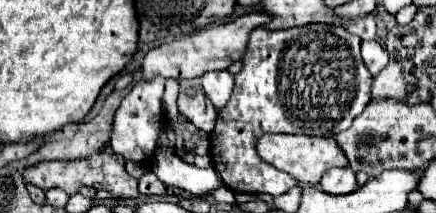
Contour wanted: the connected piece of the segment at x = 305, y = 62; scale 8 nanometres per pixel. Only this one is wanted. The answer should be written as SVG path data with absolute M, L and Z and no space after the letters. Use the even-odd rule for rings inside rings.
M309 24L309 26L277 30L277 32L271 32L267 28L253 30L243 58L243 70L235 76L235 88L231 100L227 108L223 108L217 114L215 130L211 132L213 168L217 170L225 186L229 186L233 192L247 192L247 194L267 192L271 196L281 196L297 184L295 178L269 166L259 158L257 138L269 132L335 136L347 130L353 124L353 120L365 110L365 106L371 102L373 76L369 74L369 70L361 60L359 46L361 40L357 36L333 24Z

